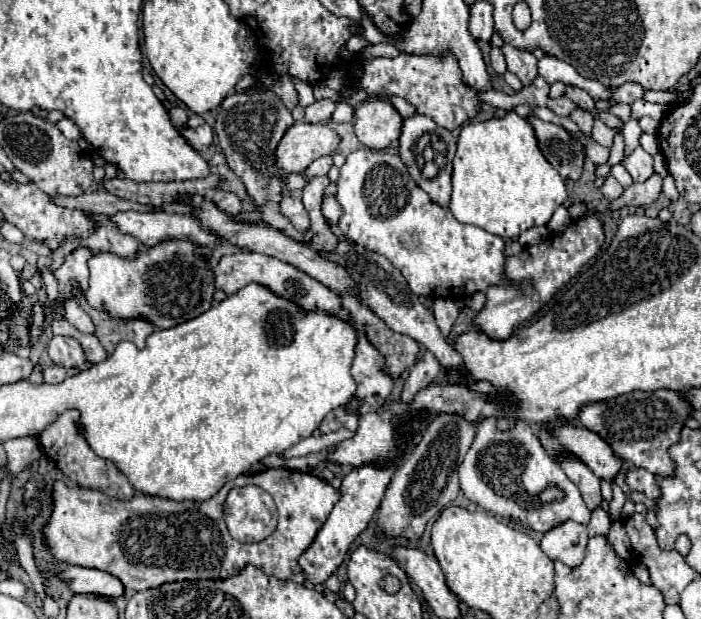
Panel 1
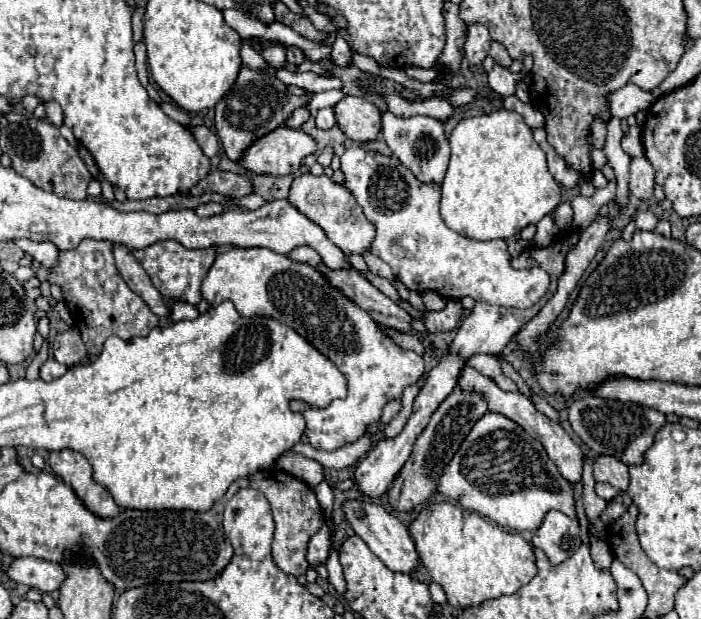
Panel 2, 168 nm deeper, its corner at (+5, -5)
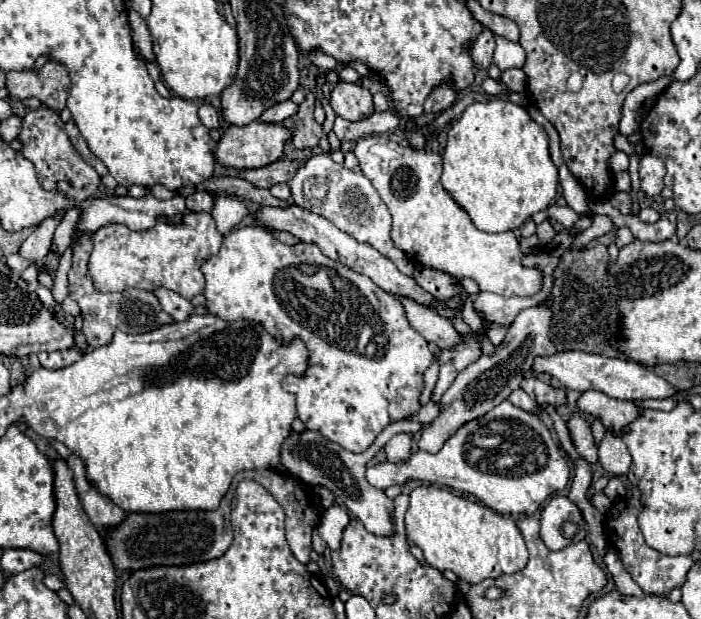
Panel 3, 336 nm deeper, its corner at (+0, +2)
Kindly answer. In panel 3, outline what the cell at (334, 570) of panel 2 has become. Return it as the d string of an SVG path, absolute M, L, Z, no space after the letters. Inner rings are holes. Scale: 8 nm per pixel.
M333 505L333 507L325 509L321 525L319 525L319 535L329 545L331 551L337 551L341 547L341 535L343 535L343 529L347 527L347 523L349 523L349 515L343 507Z

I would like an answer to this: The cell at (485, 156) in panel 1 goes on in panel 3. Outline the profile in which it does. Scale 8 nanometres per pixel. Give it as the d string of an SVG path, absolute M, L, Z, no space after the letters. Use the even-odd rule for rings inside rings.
M509 99L469 105L447 133L443 155L443 187L485 233L521 227L533 213L555 201L559 175L549 157L547 133L529 113Z

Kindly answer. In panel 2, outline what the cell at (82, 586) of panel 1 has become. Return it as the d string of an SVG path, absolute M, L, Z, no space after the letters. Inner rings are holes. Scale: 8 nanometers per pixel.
M16 558L6 570L6 576L14 582L38 588L40 592L58 590L66 578L60 564L42 558Z

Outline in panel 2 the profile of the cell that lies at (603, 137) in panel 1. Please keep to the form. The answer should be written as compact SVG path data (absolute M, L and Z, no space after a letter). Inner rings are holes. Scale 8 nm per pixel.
M610 118L604 154L606 154L608 164L612 166L612 170L616 174L616 182L618 182L618 188L616 188L616 204L622 210L628 204L628 170L630 170L628 166L630 166L630 156L622 150L620 140L622 140L620 118Z

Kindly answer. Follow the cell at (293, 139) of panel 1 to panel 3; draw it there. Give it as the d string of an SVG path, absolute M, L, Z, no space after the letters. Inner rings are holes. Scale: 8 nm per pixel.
M253 121L245 127L229 127L225 135L221 137L215 157L221 165L233 167L233 169L255 169L255 167L265 167L269 163L275 163L283 157L285 145L293 139L293 133L285 129L281 123L263 123L263 121Z

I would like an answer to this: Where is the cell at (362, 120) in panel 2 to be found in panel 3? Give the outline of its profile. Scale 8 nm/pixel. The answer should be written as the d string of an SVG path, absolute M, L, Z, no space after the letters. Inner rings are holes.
M339 81L331 93L333 111L347 121L361 121L373 115L373 95L359 83Z

